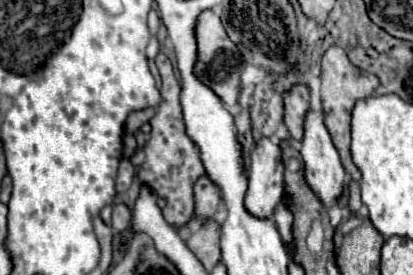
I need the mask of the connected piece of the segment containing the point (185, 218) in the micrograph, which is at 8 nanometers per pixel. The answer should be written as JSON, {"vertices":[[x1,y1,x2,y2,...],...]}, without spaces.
{"vertices":[[160,52,156,56,156,66,162,78,160,88,160,104,156,108,154,118,150,120,152,132,150,140,144,146,144,162,138,168,138,178,142,184,146,184,152,192,156,192,160,198,166,200,166,206,162,208,162,214,168,224,172,226,184,226,194,216,194,182,204,174,204,166,200,160,198,146,188,138,184,118,182,118,182,106,180,106,180,82,176,80,172,72,170,60]]}

